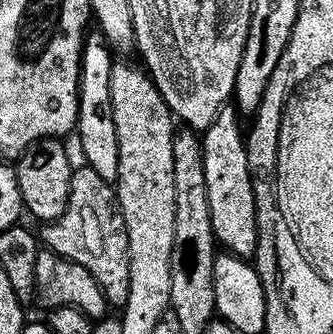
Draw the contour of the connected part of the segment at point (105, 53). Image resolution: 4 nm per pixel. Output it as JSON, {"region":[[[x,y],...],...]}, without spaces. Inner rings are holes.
{"region":[[[92,29],[85,34],[84,48],[80,54],[80,100],[74,134],[82,137],[88,167],[98,177],[115,180],[118,173],[118,133],[114,129],[114,92],[112,81],[112,58],[114,52],[99,30]]]}

